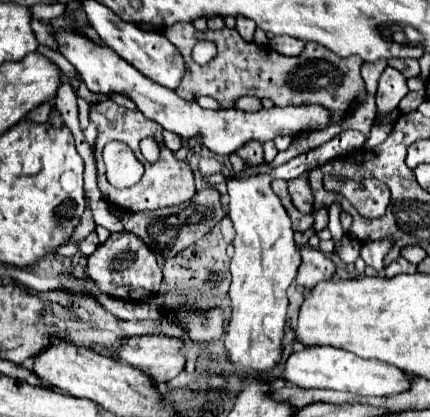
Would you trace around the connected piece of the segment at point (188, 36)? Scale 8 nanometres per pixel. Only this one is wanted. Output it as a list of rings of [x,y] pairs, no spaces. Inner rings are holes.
[[[175,23],[173,27],[165,29],[165,37],[185,59],[185,75],[175,89],[175,93],[185,101],[195,101],[197,97],[207,95],[219,101],[223,109],[229,107],[229,101],[235,105],[235,101],[243,95],[253,95],[259,99],[269,97],[277,107],[319,103],[335,113],[335,123],[341,123],[365,95],[365,83],[359,71],[363,61],[357,57],[343,59],[319,43],[307,43],[301,55],[285,57],[269,47],[241,39],[235,29],[227,27],[221,31],[197,31],[193,23]],[[199,39],[207,39],[217,45],[217,55],[207,65],[197,65],[191,59],[191,49]]]

